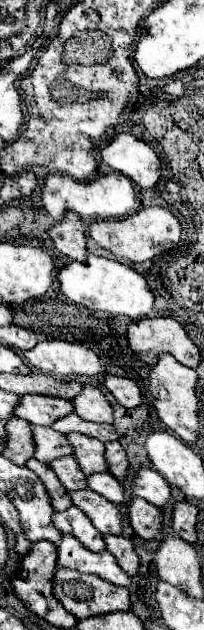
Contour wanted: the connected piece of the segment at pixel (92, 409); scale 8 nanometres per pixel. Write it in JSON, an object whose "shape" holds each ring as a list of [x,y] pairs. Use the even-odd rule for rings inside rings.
{"shape":[[[83,385],[81,395],[77,395],[75,399],[71,399],[71,403],[75,407],[73,413],[79,415],[85,421],[93,421],[93,423],[113,423],[113,409],[111,409],[109,401],[93,385]]]}

